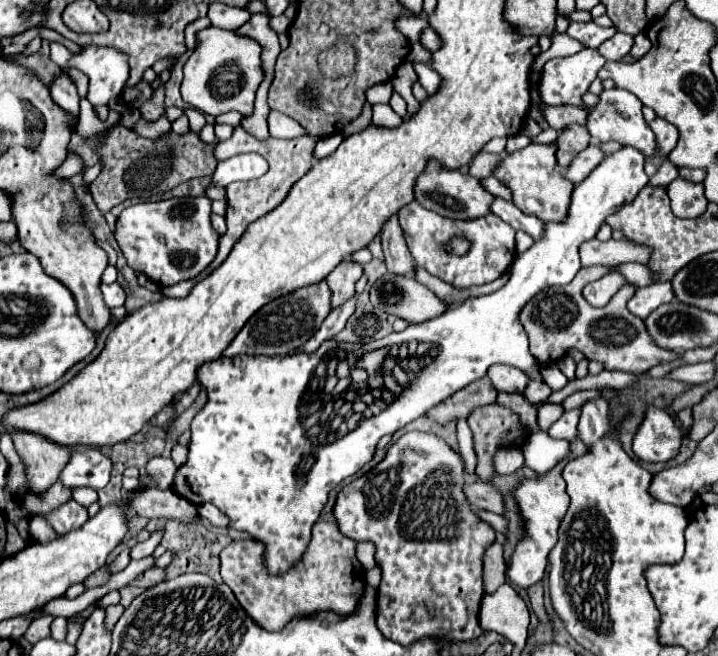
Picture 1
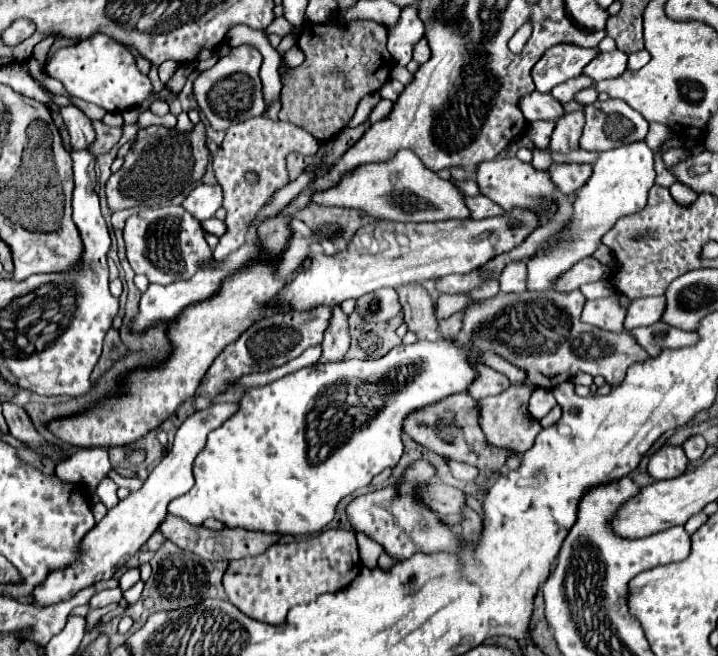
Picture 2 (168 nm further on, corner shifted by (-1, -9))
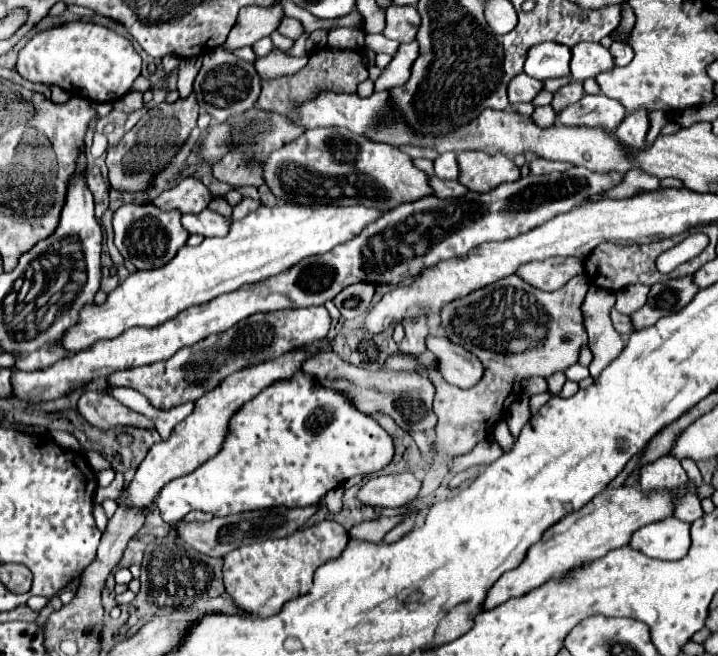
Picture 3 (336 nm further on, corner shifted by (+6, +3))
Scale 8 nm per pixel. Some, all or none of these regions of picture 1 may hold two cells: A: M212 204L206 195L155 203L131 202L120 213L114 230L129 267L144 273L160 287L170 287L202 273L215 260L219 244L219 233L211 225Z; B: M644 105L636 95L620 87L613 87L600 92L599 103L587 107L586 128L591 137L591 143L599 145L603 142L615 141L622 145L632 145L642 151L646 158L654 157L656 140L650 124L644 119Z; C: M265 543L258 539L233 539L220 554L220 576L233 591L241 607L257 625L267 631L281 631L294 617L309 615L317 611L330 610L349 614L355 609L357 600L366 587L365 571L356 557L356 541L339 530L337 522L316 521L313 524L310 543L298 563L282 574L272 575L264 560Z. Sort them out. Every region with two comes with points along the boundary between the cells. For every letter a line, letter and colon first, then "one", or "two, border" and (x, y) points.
A: one
B: one
C: one

